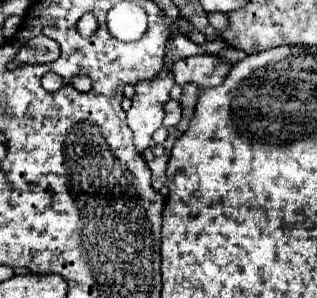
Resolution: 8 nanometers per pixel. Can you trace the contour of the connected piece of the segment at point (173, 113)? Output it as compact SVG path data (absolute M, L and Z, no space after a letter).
M169 100L169 102L165 104L165 120L163 120L163 126L165 126L165 128L177 126L179 120L181 120L181 114L183 114L181 104L179 104L177 100Z

